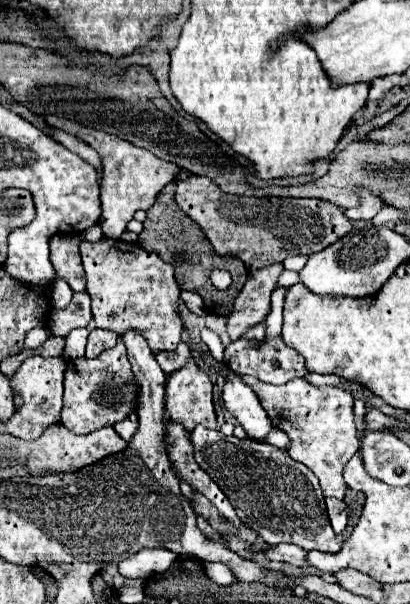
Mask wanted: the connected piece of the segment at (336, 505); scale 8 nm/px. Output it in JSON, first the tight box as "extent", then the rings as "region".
{"extent":[326,498,348,534],"region":[[[326,498],[326,508],[328,508],[328,516],[330,516],[334,532],[342,534],[348,522],[348,508],[344,506],[342,500],[336,500],[336,498]]]}

